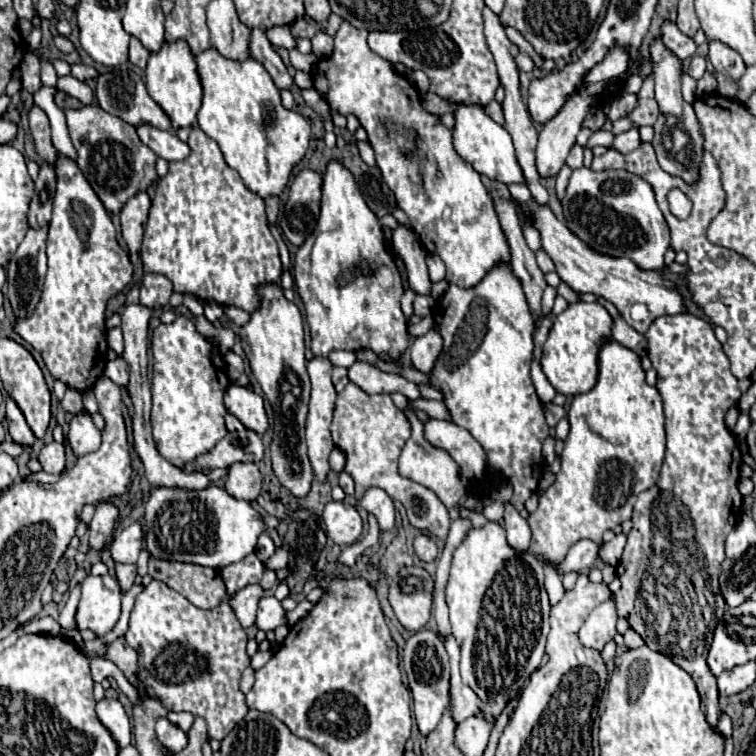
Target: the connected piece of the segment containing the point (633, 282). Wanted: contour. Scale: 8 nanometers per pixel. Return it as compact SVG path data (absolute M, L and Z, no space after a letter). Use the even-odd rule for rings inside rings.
M510 198L510 200L516 208L516 214L518 214L522 226L530 224L540 232L542 250L552 258L562 282L566 282L576 292L594 292L594 294L602 296L604 300L612 302L618 308L618 312L622 314L622 318L628 322L628 326L632 326L636 332L644 334L658 316L684 312L682 296L678 294L674 284L662 276L662 272L638 270L638 266L634 266L634 262L630 262L628 258L606 258L602 254L594 254L580 238L574 238L574 234L570 234L570 230L552 214L550 206L538 204L534 198L530 198L528 202L522 202L522 204L516 202L514 198ZM636 302L640 302L648 308L648 318L642 322L636 322L630 318L630 308Z

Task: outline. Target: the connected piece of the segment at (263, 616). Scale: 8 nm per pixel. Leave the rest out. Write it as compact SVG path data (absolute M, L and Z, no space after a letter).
M266 594L266 596L260 600L260 604L258 604L256 626L258 626L260 630L268 632L268 630L276 630L276 628L282 626L282 624L286 624L286 612L284 612L284 608L280 606L280 602L278 602L274 596Z

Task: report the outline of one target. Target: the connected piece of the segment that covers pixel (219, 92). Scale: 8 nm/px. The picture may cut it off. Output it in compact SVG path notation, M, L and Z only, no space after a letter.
M208 48L196 56L196 64L198 64L202 88L204 88L202 108L198 112L198 126L220 146L226 164L240 174L248 190L256 192L260 198L280 196L290 180L294 166L304 158L308 150L310 124L294 110L286 110L282 106L280 90L276 88L270 74L258 60L248 58L246 62L240 64L240 62L222 58L218 50Z

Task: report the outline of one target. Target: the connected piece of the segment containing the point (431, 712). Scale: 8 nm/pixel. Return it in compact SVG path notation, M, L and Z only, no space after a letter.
M422 630L412 634L406 640L404 652L402 652L402 662L404 670L408 676L408 688L412 690L414 696L414 714L420 732L426 736L436 728L440 722L446 706L448 706L448 690L450 690L450 664L448 664L448 654L436 632Z

